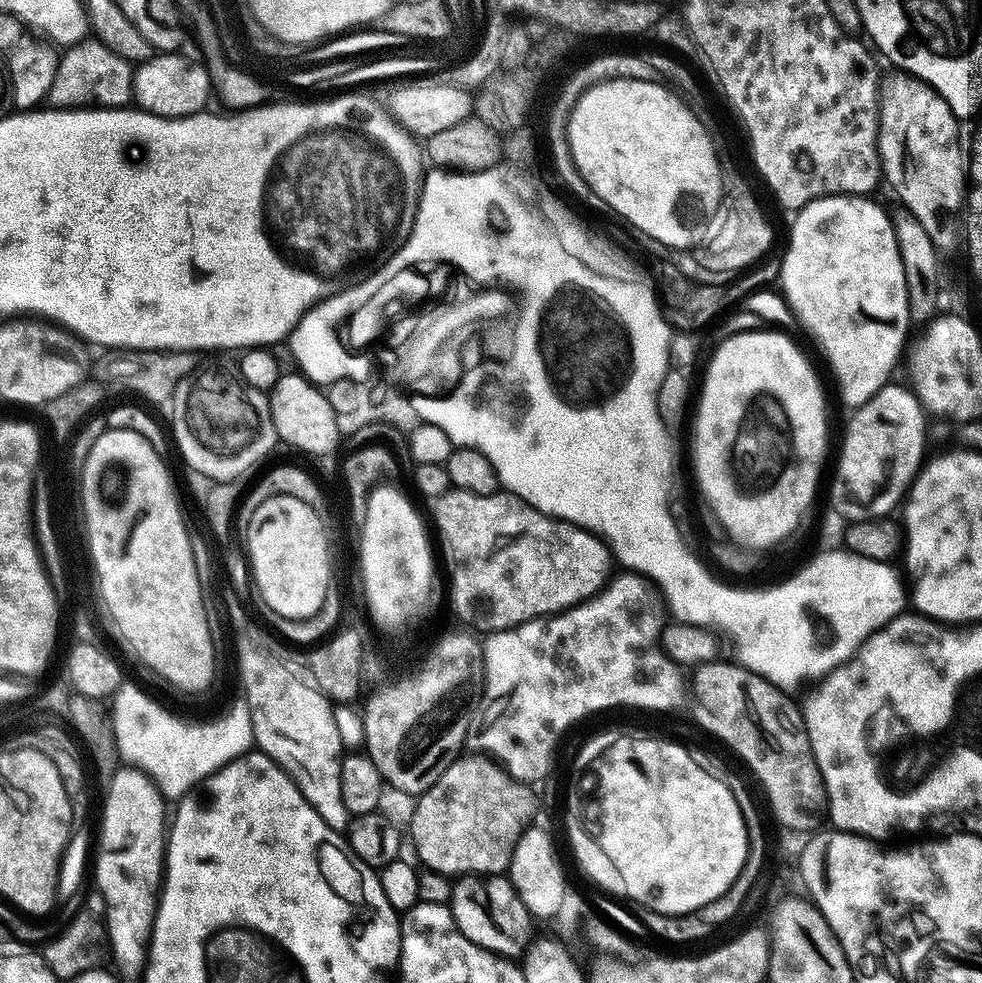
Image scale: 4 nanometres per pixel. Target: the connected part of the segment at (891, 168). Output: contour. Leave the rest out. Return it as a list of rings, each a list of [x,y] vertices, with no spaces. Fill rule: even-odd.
[[[892,70],[878,84],[876,113],[876,149],[880,151],[883,179],[896,191],[901,205],[922,222],[922,230],[930,234],[937,249],[952,248],[956,244],[956,215],[961,215],[966,200],[966,156],[960,153],[960,128],[950,106],[935,90],[916,76]]]

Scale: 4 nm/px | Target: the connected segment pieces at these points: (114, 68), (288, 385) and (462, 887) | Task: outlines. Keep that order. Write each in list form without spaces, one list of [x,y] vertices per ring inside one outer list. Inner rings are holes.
[[[95,38],[67,45],[56,61],[54,82],[50,82],[46,100],[53,109],[75,110],[91,102],[102,108],[119,108],[132,100],[133,65]]]
[[[281,375],[280,380],[268,396],[270,414],[274,422],[274,430],[281,441],[284,440],[292,448],[300,452],[309,452],[312,456],[324,456],[336,448],[340,440],[340,424],[335,407],[328,401],[327,395],[307,376]]]
[[[464,874],[457,880],[460,881],[452,884],[450,897],[450,911],[456,929],[479,948],[505,958],[519,957],[533,935],[534,917],[522,898],[518,898],[511,879],[504,874],[492,874],[487,878],[480,874]]]

